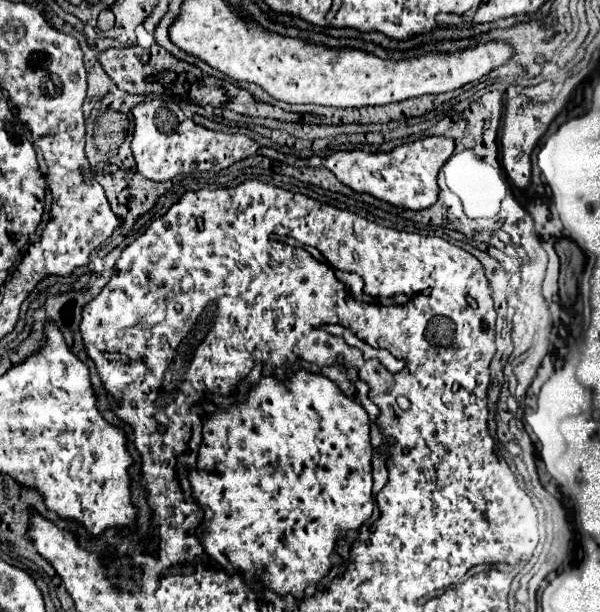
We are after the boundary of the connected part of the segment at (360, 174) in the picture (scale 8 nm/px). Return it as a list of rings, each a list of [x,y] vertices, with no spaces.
[[[424,137],[404,145],[394,147],[392,151],[384,153],[368,153],[362,149],[354,151],[336,151],[322,159],[322,167],[330,169],[344,185],[358,193],[374,195],[390,205],[404,207],[404,209],[428,209],[438,201],[438,171],[454,153],[454,139],[450,137]]]

